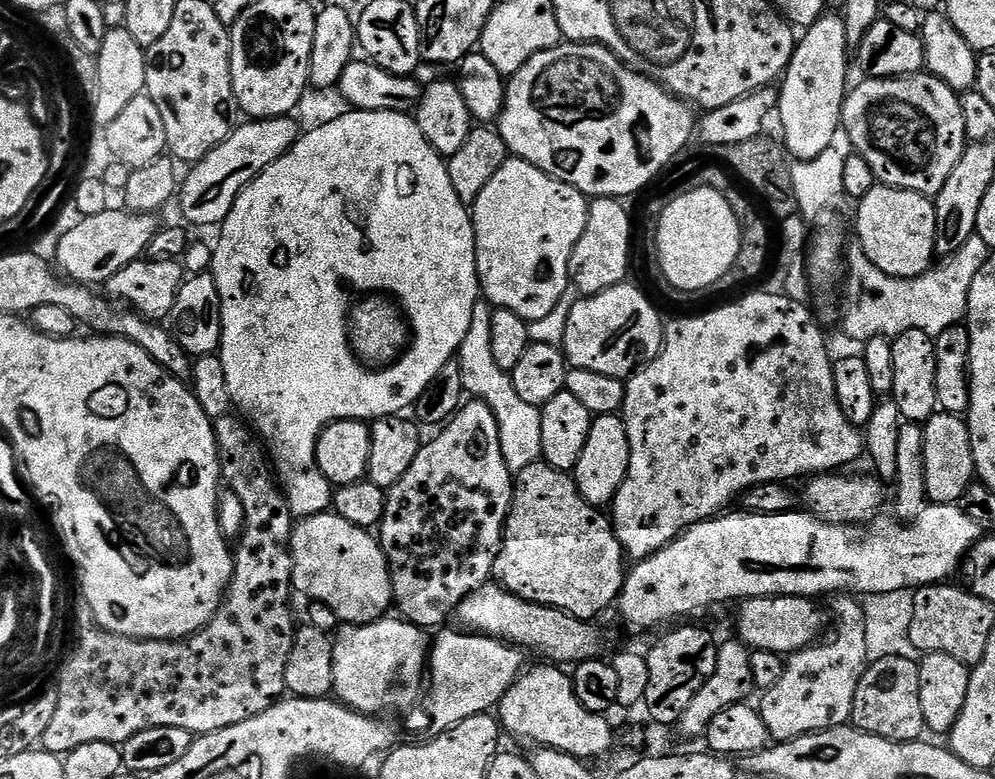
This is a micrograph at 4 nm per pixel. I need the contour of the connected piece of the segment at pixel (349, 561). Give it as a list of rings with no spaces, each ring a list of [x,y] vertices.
[[[329,510],[326,512],[320,512],[316,516],[303,517],[293,527],[292,530],[292,586],[297,593],[300,592],[304,596],[308,596],[309,601],[316,601],[318,603],[325,603],[326,606],[330,606],[331,610],[334,610],[334,614],[340,622],[344,624],[373,624],[376,620],[381,619],[385,615],[384,612],[389,607],[393,607],[394,601],[392,599],[392,571],[388,568],[388,559],[384,553],[384,547],[379,542],[379,539],[369,529],[359,528],[354,526],[354,522],[346,522],[346,518],[337,516],[335,511]]]

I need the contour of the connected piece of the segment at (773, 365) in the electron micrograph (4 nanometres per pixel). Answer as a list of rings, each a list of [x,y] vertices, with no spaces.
[[[752,292],[733,304],[724,304],[713,312],[702,313],[701,316],[684,316],[681,320],[672,321],[669,319],[659,354],[627,377],[622,419],[630,442],[630,462],[626,478],[610,505],[612,527],[616,530],[618,542],[624,547],[625,557],[636,562],[647,559],[672,540],[678,539],[685,528],[693,528],[703,520],[721,515],[735,496],[743,497],[759,484],[792,482],[788,480],[795,476],[812,478],[817,474],[832,474],[843,469],[840,468],[843,464],[852,464],[859,456],[865,455],[866,445],[861,429],[851,424],[846,414],[842,414],[842,406],[838,406],[838,394],[834,390],[834,360],[833,357],[828,357],[828,340],[824,337],[819,322],[812,317],[807,303],[791,300],[787,294],[777,292]]]

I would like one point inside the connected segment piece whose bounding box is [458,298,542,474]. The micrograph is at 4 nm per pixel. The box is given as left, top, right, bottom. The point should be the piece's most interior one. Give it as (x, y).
(519, 425)

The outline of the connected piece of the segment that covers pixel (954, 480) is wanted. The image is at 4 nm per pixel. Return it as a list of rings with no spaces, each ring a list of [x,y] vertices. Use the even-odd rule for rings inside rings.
[[[937,411],[924,421],[924,461],[926,462],[926,490],[934,504],[960,504],[966,490],[977,479],[974,450],[967,419]]]

